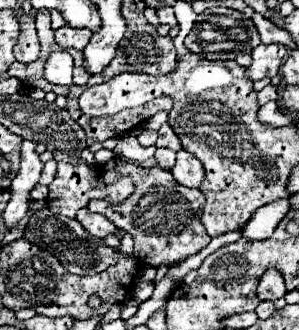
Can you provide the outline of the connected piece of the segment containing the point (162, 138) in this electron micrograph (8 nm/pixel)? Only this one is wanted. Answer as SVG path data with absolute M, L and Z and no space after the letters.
M163 123L161 129L159 129L159 139L155 143L157 147L169 147L173 151L179 151L181 149L181 143L179 143L179 137L171 131L171 125L169 123Z

